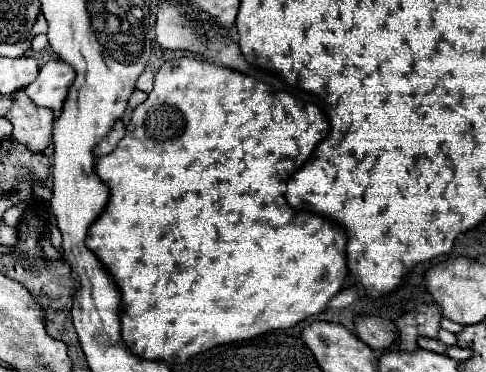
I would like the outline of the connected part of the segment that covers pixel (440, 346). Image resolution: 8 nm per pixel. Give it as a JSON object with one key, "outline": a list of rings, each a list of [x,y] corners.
{"outline":[[[422,337],[422,339],[418,339],[418,347],[426,349],[426,351],[440,353],[440,355],[448,355],[448,345],[444,345],[444,343],[442,343],[442,341],[438,341],[438,339],[428,339],[428,337]]]}

